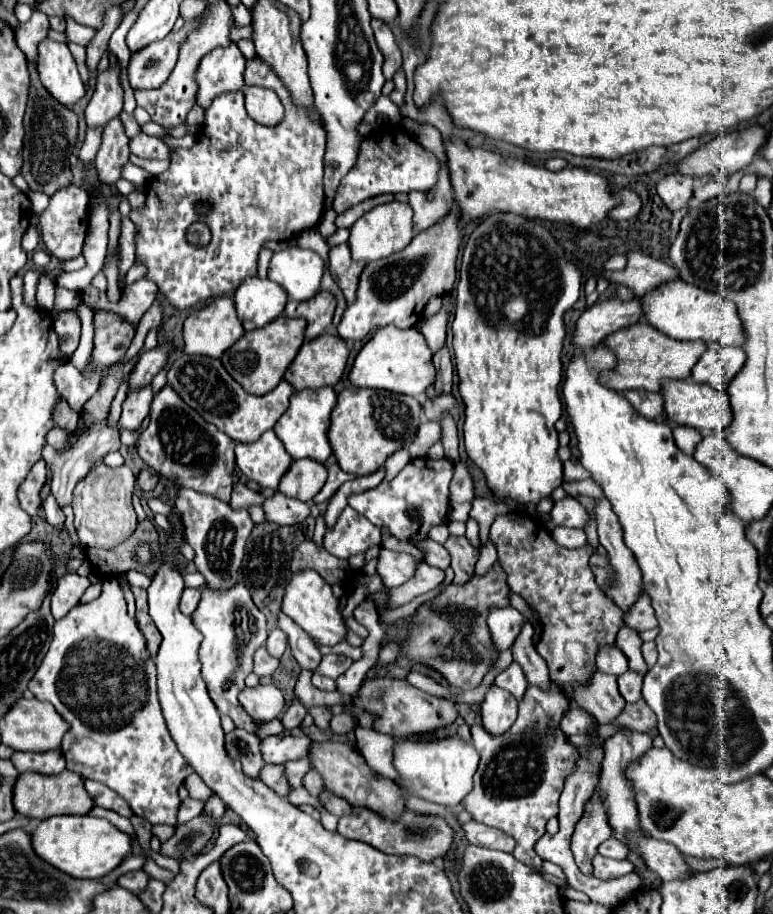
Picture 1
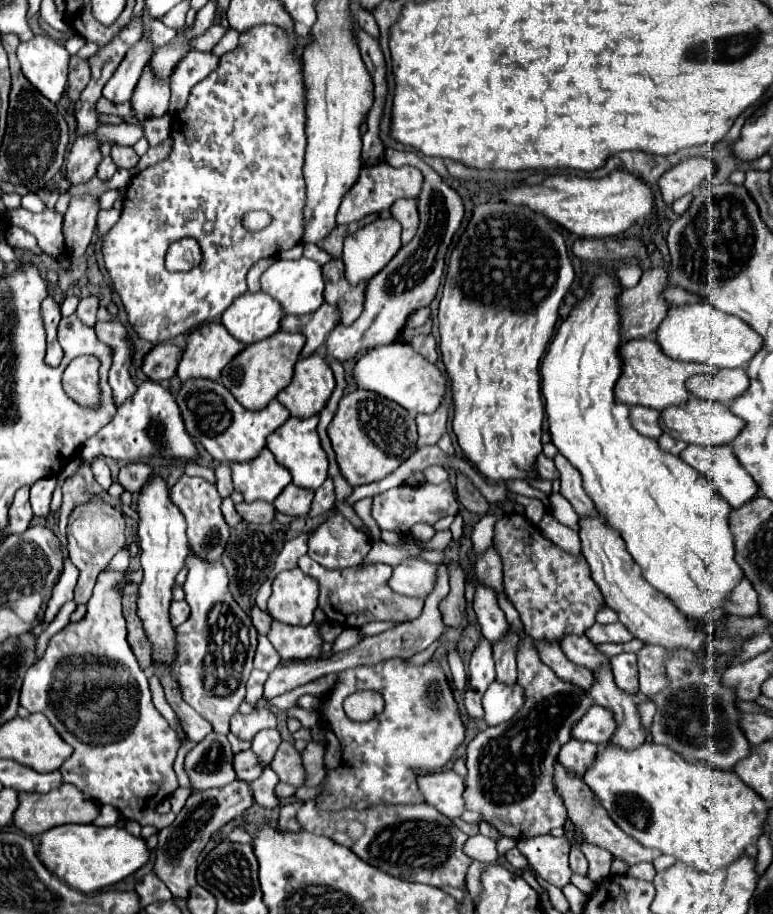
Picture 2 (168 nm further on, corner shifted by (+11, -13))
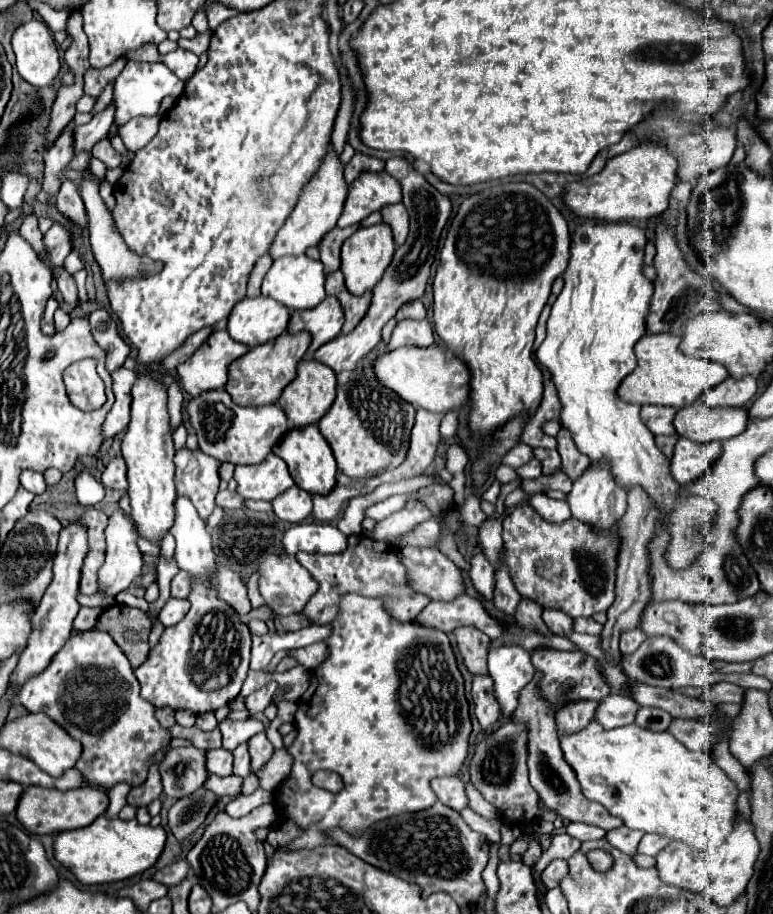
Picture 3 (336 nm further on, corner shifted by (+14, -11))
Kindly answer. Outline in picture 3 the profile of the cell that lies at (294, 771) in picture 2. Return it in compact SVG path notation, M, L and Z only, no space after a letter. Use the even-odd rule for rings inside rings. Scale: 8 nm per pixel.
M260 732L248 740L248 754L250 754L250 768L254 768L254 770L262 768L264 762L272 756L272 744L264 732Z

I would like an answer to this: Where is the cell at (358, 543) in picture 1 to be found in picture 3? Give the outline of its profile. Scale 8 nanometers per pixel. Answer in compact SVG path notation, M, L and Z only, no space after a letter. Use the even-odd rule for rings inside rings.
M308 522L292 526L284 534L282 546L286 554L296 554L300 550L310 554L334 554L346 548L346 536L332 524Z

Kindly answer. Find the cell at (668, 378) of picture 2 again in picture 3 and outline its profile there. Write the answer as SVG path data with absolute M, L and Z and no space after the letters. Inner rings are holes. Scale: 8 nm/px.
M646 334L636 344L636 356L638 366L632 374L628 374L620 388L618 396L624 402L630 404L658 404L658 406L674 406L684 408L688 404L694 404L708 388L724 382L728 378L728 370L714 362L704 358L686 356L680 350L680 336L674 334Z

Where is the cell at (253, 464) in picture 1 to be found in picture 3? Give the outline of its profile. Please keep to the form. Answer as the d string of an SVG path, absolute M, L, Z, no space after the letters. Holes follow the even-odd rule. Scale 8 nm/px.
M270 454L258 466L236 466L234 478L238 482L238 494L252 500L274 500L278 494L294 486L288 466L276 454Z

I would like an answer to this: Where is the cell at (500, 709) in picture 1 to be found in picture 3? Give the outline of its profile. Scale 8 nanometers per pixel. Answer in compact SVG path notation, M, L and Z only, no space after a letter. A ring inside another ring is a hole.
M516 644L490 648L488 670L494 680L496 698L502 702L502 714L504 718L510 718L518 708L518 690L534 676L530 652Z

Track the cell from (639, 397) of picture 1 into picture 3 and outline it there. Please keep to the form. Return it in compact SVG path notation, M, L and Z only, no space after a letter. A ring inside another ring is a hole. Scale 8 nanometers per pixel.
M642 406L640 416L652 434L676 434L672 424L676 412L676 408L668 406Z

